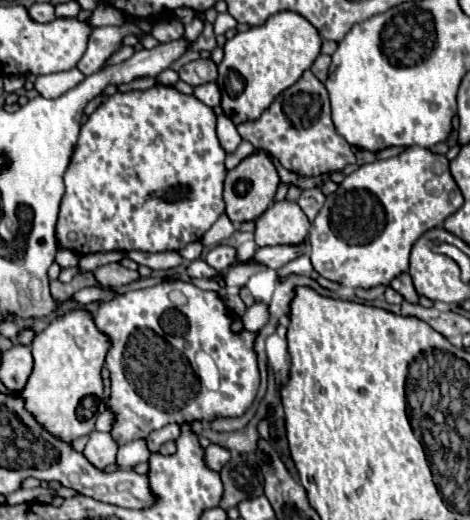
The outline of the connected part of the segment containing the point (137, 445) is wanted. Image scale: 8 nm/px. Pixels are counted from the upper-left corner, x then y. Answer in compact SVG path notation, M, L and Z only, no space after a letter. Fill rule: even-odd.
M130 440L126 444L122 444L118 448L118 466L120 468L134 468L134 464L140 464L140 462L148 462L150 458L150 450L146 446L146 440Z

